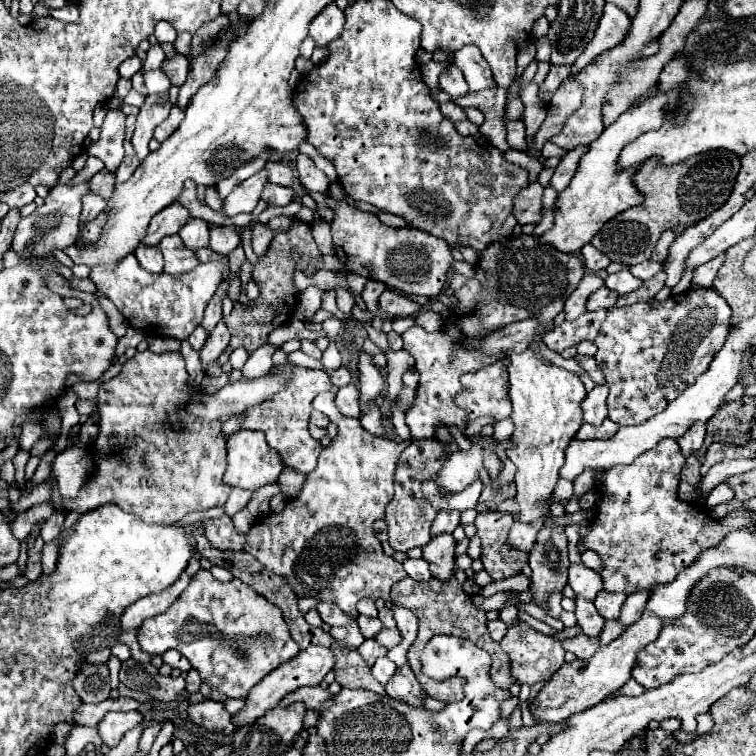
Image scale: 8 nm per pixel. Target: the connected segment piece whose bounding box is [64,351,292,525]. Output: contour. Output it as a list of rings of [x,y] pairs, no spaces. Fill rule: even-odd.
[[[152,351],[136,353],[124,363],[122,371],[114,379],[102,383],[98,389],[100,435],[92,443],[98,445],[98,451],[94,451],[96,471],[88,477],[76,499],[64,499],[64,509],[86,513],[100,505],[114,503],[122,507],[122,511],[134,513],[146,523],[172,525],[186,513],[222,507],[230,495],[230,487],[222,481],[226,471],[226,437],[220,431],[218,417],[226,413],[240,415],[244,409],[260,405],[264,399],[284,389],[284,385],[292,379],[290,363],[282,365],[280,373],[282,375],[270,373],[260,379],[240,379],[224,385],[216,395],[204,395],[200,391],[188,393],[188,371],[184,369],[184,359],[178,351],[160,355]],[[176,425],[182,425],[184,431],[176,431]]]

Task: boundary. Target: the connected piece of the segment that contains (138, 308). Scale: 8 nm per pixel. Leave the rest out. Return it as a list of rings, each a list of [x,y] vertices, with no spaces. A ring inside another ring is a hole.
[[[134,255],[124,257],[114,269],[106,269],[98,265],[90,271],[90,279],[94,281],[96,289],[100,289],[128,319],[134,329],[144,331],[146,335],[162,335],[162,337],[176,337],[186,339],[204,317],[204,309],[218,289],[222,281],[222,267],[226,263],[210,261],[200,263],[190,273],[182,275],[166,275],[166,273],[146,273]]]

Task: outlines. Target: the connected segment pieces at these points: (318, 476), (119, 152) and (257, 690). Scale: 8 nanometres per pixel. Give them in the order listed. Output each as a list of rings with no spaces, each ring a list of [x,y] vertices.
[[[326,391],[314,399],[314,409],[326,413],[332,423],[338,425],[338,435],[332,445],[322,449],[316,469],[306,477],[302,491],[286,501],[282,513],[270,513],[250,527],[244,543],[244,551],[254,555],[266,569],[284,577],[294,589],[296,597],[314,597],[320,601],[332,601],[352,617],[358,617],[356,603],[364,597],[368,599],[390,599],[390,587],[406,577],[402,563],[384,555],[380,541],[374,535],[372,523],[384,519],[384,509],[394,495],[394,473],[400,453],[406,449],[404,443],[396,443],[386,437],[374,437],[362,429],[360,421],[354,417],[342,417],[334,405],[334,393]]]
[[[110,109],[106,119],[104,119],[104,125],[102,125],[100,141],[96,141],[88,147],[88,155],[100,157],[110,173],[116,173],[116,169],[124,157],[124,147],[122,147],[122,143],[124,143],[124,119],[126,119],[126,115],[122,111]]]
[[[310,645],[308,649],[300,651],[298,657],[290,659],[286,665],[280,665],[278,669],[274,669],[272,673],[268,673],[254,689],[250,689],[250,693],[246,695],[246,705],[232,715],[232,723],[236,727],[244,727],[250,725],[252,721],[256,721],[262,713],[266,713],[268,709],[274,709],[288,693],[296,691],[298,687],[316,687],[322,683],[322,679],[326,677],[328,671],[332,671],[334,667],[334,659],[332,659],[332,651],[326,647],[318,647],[318,645]]]

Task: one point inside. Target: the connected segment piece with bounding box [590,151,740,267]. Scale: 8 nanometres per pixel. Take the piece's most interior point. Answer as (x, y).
(686, 193)

